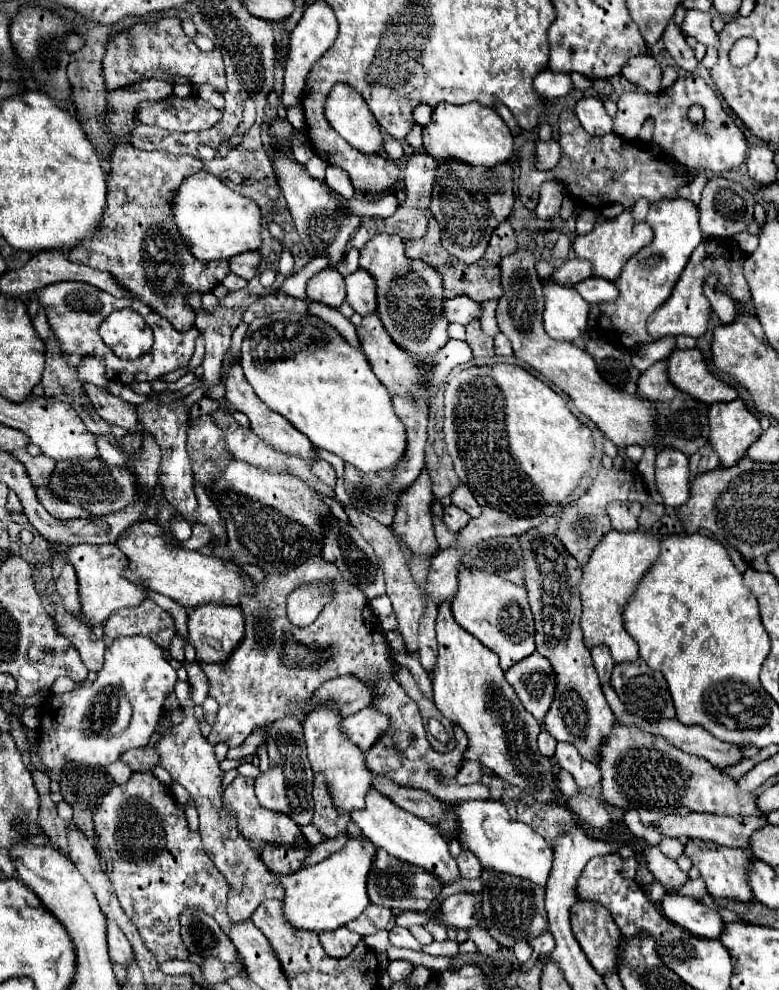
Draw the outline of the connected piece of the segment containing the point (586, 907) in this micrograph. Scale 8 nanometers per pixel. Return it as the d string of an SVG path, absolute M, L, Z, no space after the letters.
M578 900L570 910L572 932L588 962L598 974L616 972L616 946L620 944L620 928L612 914L592 900Z

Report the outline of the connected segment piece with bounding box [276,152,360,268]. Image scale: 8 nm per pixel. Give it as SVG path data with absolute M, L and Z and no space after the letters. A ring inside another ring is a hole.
M284 152L276 154L276 176L278 176L278 184L284 192L284 198L288 202L294 226L298 230L298 236L306 248L306 252L316 258L316 256L326 256L330 266L338 268L340 264L344 264L344 256L346 256L346 242L350 240L350 236L354 234L354 230L358 228L358 216L350 216L344 212L344 206L348 204L342 196L328 192L316 178L312 178L308 174L308 170L298 164L294 158L290 158ZM334 210L342 214L340 220L334 220Z

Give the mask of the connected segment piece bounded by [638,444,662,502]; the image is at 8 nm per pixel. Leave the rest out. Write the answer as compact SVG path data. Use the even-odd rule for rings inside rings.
M650 444L644 446L644 456L642 460L638 462L638 472L642 474L644 482L646 482L646 488L650 492L650 498L654 502L662 502L660 494L656 492L656 486L654 486L654 458L656 458L656 448L652 448Z

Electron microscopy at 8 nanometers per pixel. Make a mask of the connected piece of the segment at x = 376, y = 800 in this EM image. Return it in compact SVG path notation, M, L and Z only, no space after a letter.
M370 788L366 796L366 808L352 812L352 822L360 826L364 836L376 848L384 848L390 856L396 856L402 862L410 862L412 866L424 868L426 872L436 876L436 880L442 886L460 880L456 860L450 856L450 850L448 850L448 840L440 832L436 832L434 826L428 826L428 822L424 822L422 818L416 818L414 814L408 814L400 806L392 804L392 800L388 800L374 788Z

